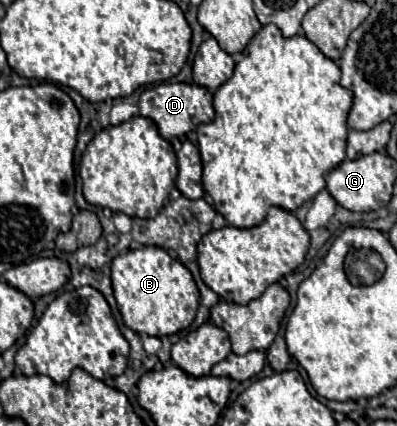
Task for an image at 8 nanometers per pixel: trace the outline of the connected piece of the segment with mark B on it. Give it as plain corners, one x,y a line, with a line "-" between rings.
139,247
113,259
111,285
123,323
135,333
165,337
189,327
199,307
199,291
191,273
161,247

